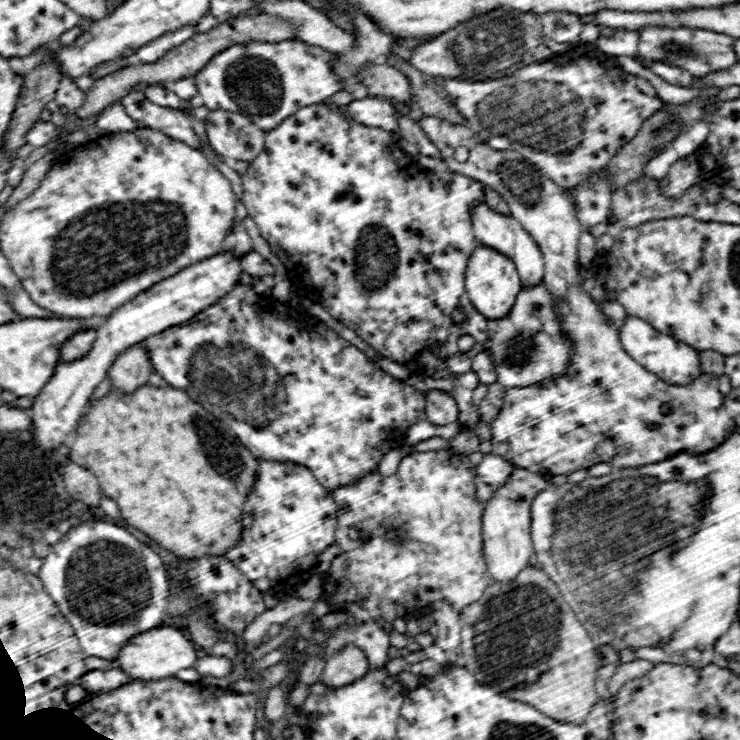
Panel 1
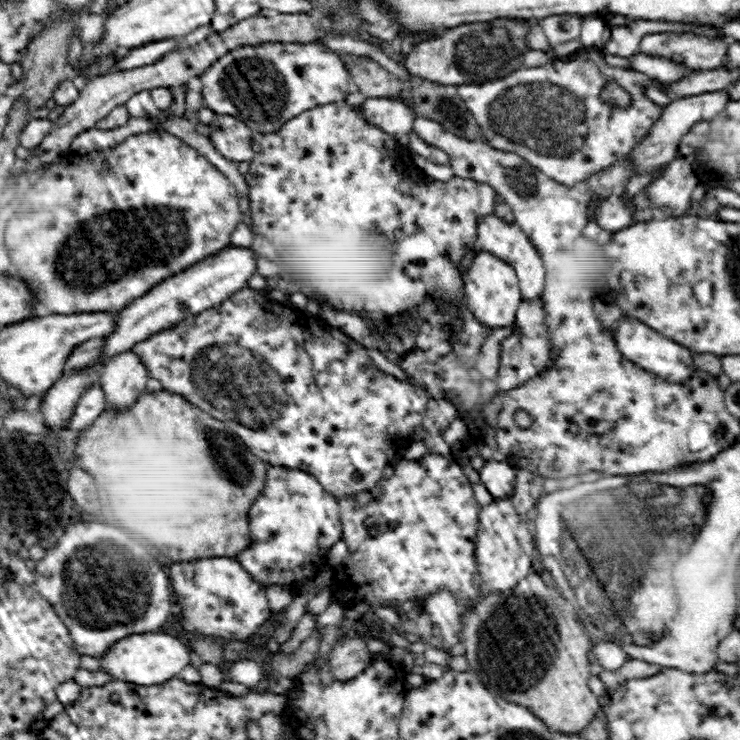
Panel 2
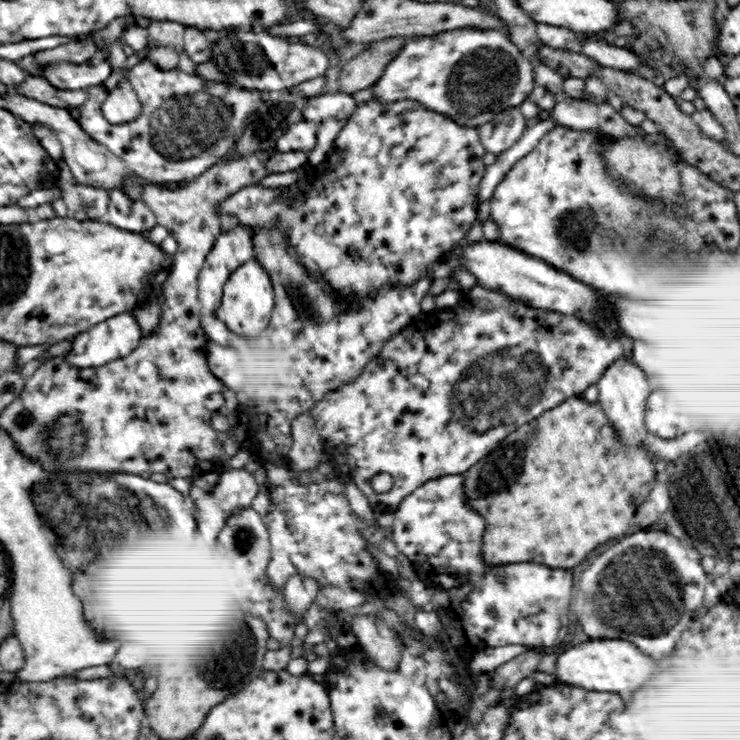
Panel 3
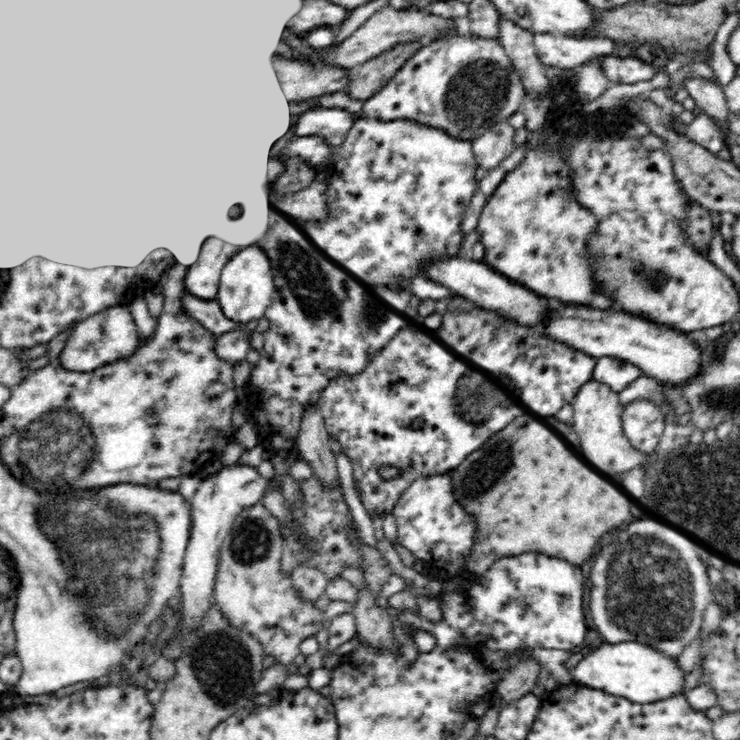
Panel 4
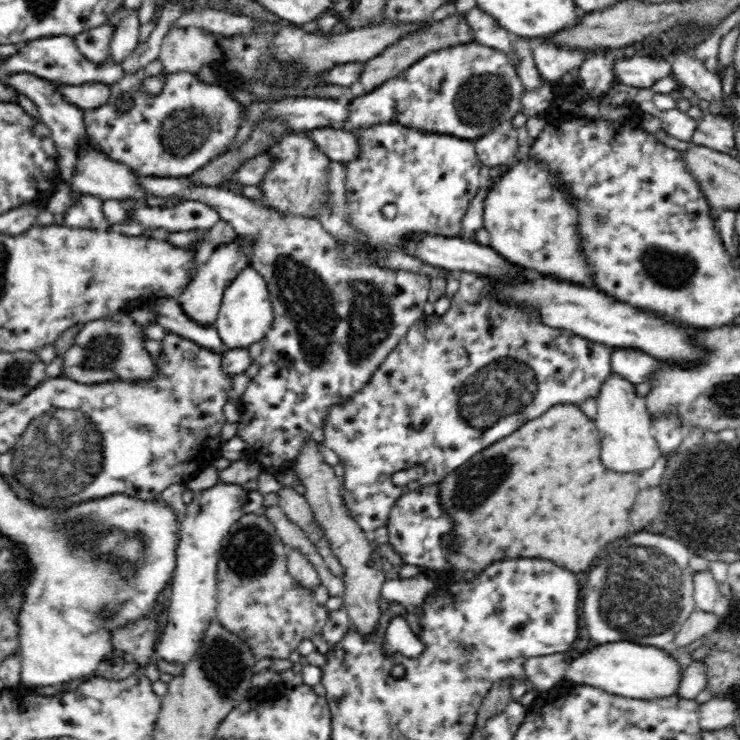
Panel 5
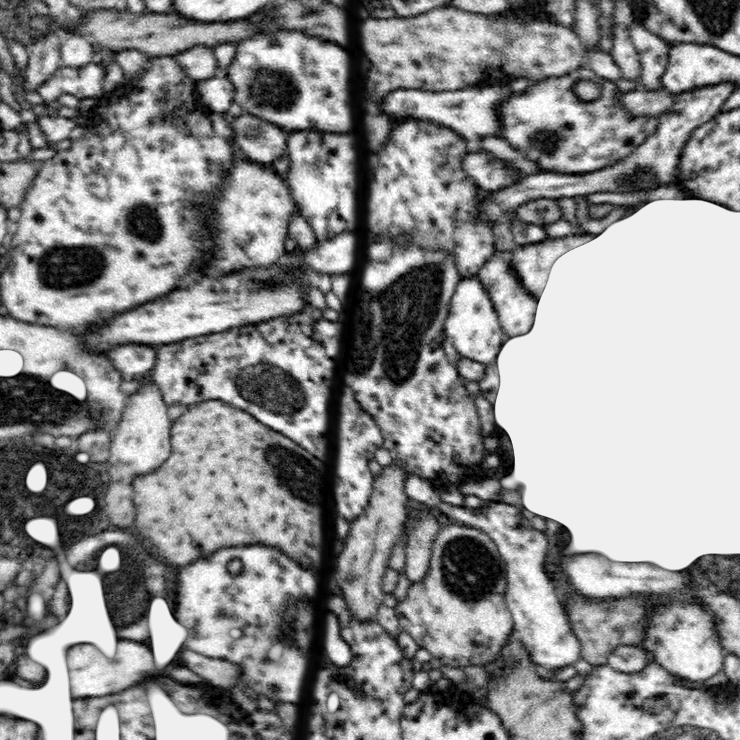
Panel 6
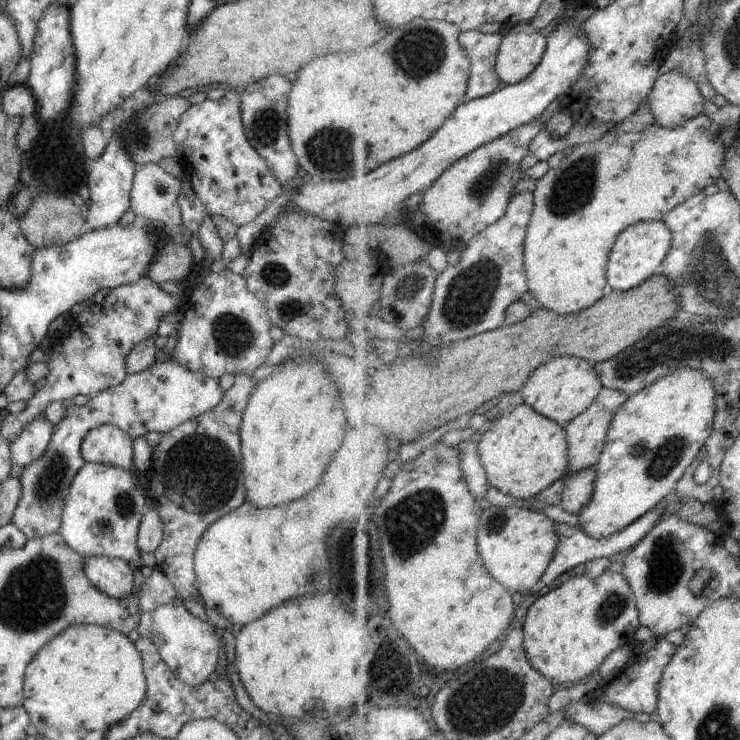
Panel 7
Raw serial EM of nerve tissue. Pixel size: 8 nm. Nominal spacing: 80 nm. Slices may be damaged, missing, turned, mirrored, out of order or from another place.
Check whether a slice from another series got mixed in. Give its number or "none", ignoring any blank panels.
7

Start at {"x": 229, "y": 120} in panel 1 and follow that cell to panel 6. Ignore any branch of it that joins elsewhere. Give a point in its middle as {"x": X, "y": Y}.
{"x": 258, "y": 141}

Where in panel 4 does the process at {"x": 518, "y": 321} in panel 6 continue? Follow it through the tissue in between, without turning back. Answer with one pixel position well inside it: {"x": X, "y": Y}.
{"x": 202, "y": 277}

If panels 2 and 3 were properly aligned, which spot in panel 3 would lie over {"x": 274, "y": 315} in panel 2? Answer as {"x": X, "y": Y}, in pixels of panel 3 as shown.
{"x": 458, "y": 316}

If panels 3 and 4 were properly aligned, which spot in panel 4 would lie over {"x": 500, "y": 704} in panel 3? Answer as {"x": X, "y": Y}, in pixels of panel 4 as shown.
{"x": 516, "y": 699}

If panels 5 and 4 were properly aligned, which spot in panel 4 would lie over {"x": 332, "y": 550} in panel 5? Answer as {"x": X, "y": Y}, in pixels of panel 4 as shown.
{"x": 336, "y": 547}

